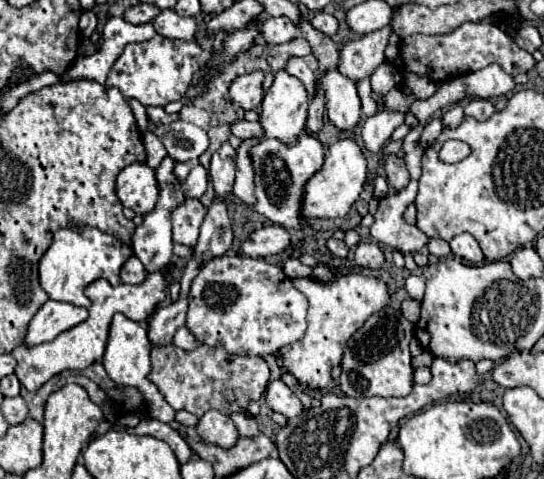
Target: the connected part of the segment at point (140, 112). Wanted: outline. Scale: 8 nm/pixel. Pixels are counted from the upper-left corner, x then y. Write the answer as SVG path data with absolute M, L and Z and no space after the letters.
M129 99L129 105L131 105L131 109L133 109L133 113L135 113L135 119L137 119L137 125L139 125L139 131L147 131L147 127L149 127L149 121L147 121L147 109L145 109L145 105L141 105L137 99Z

